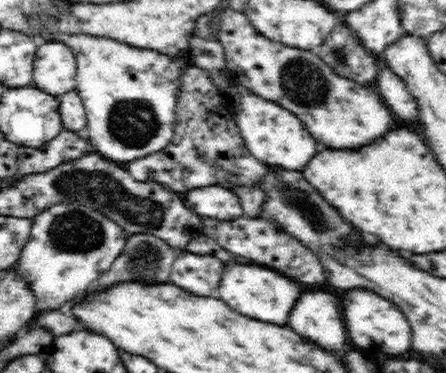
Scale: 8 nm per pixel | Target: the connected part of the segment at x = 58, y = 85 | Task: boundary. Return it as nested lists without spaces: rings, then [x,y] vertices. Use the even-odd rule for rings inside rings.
[[[39,42],[34,60],[34,84],[53,96],[76,90],[77,61],[64,42]]]

